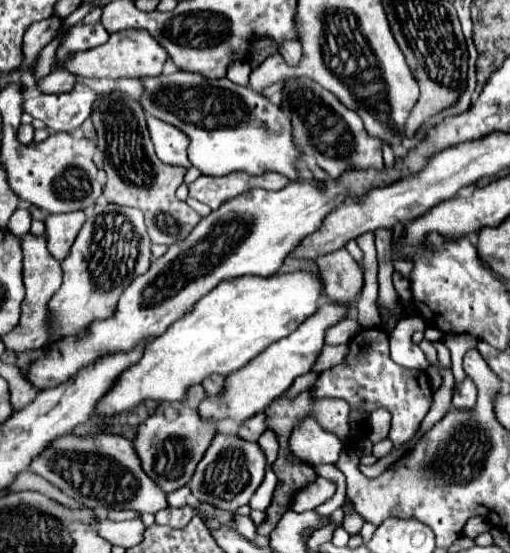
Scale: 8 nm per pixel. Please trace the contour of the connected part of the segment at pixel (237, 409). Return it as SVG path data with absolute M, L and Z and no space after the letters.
M338 304L320 306L320 310L308 320L304 320L304 324L300 324L300 328L296 328L296 332L292 332L288 338L278 340L276 344L266 348L260 356L256 356L252 362L248 362L244 368L228 374L224 380L222 392L218 396L212 396L200 402L200 408L198 408L200 418L204 422L214 422L214 424L220 424L224 420L242 424L252 416L262 414L278 396L282 396L292 386L292 382L298 376L310 372L312 364L316 362L324 346L326 328L340 322L340 318L346 314L350 314L348 306L338 306Z

